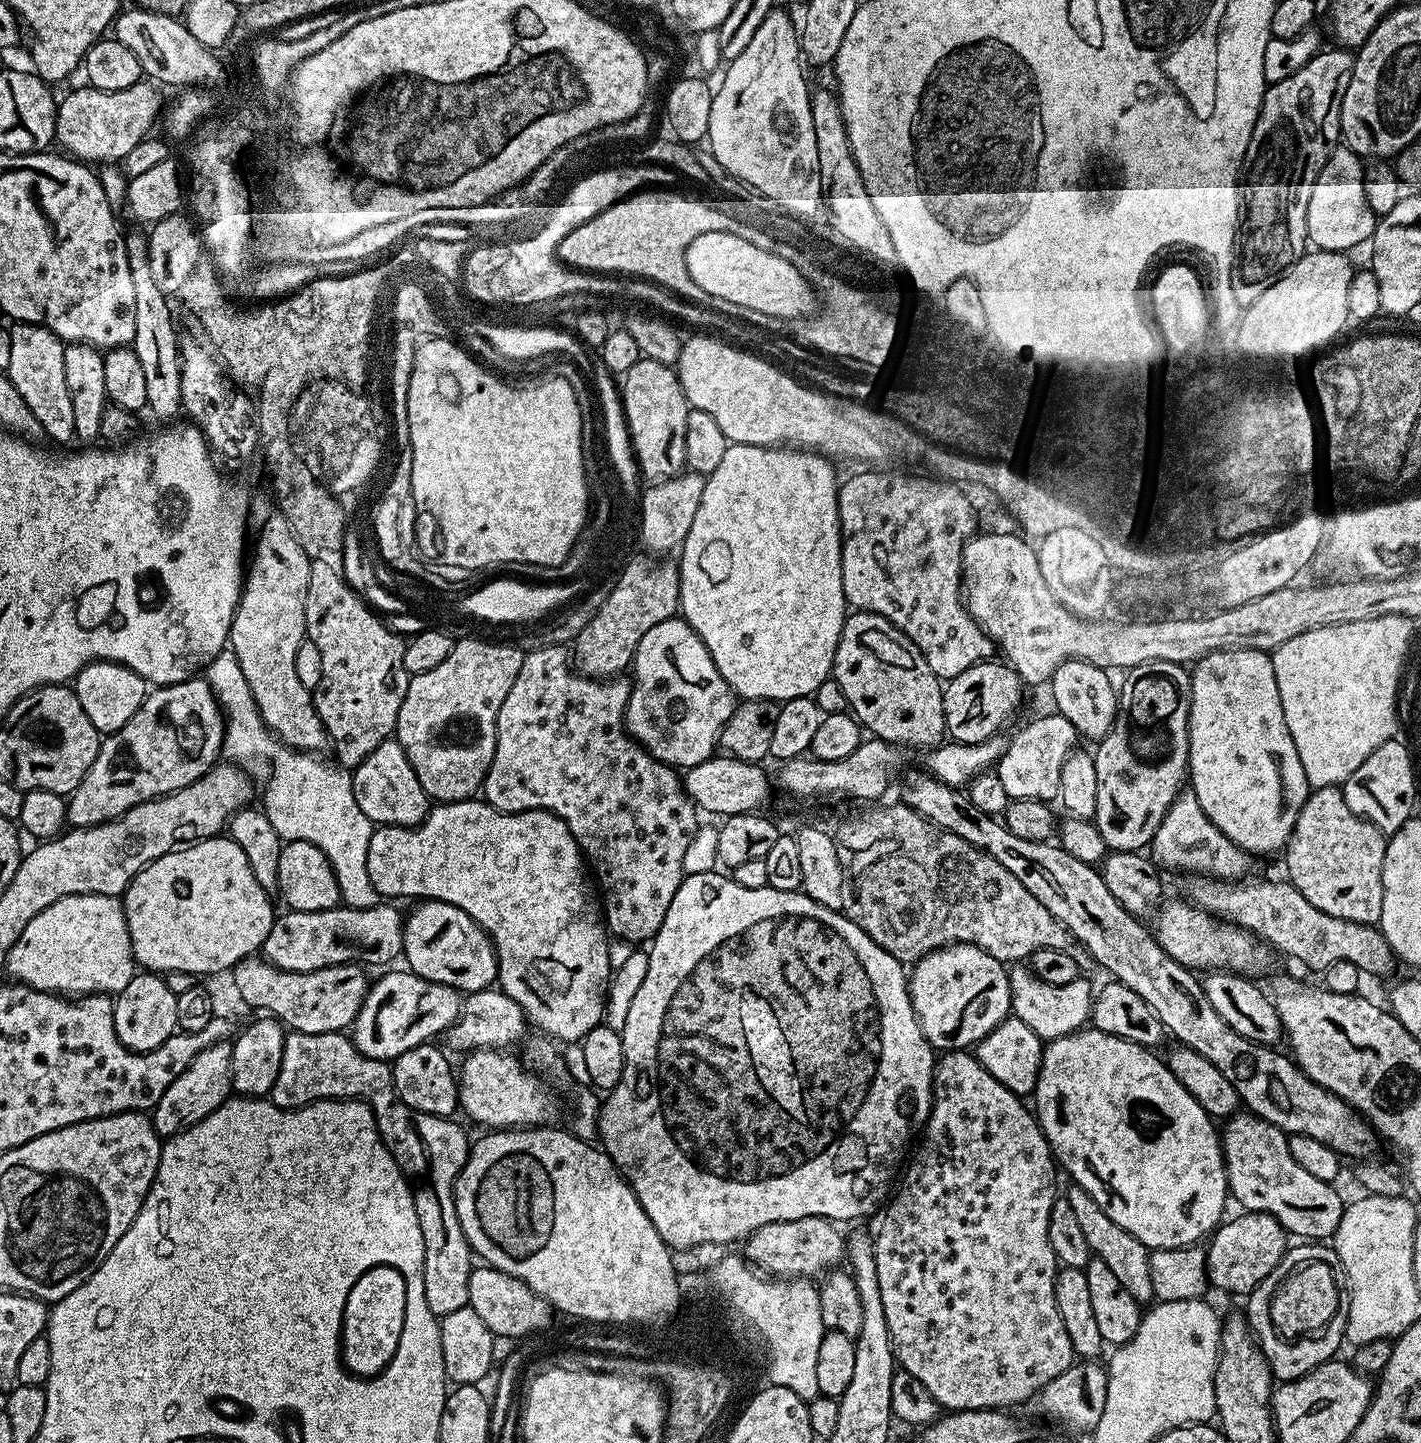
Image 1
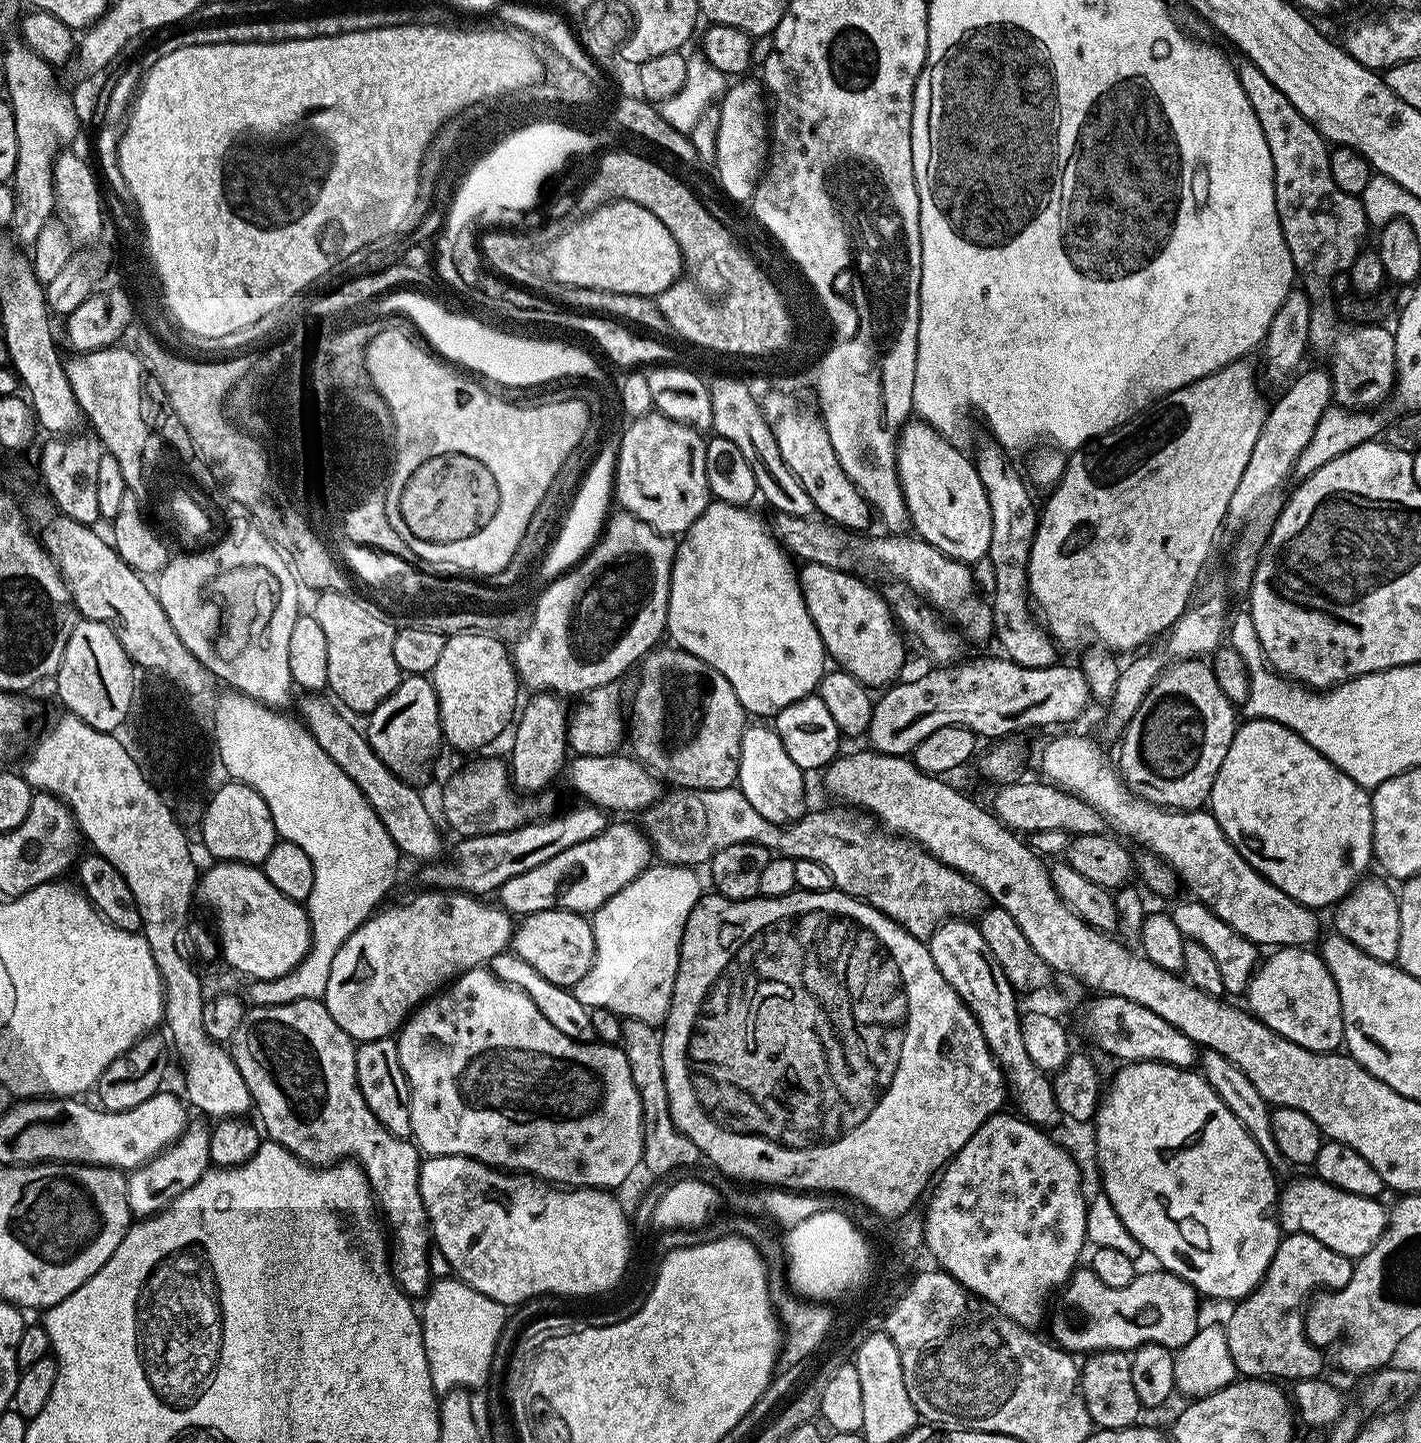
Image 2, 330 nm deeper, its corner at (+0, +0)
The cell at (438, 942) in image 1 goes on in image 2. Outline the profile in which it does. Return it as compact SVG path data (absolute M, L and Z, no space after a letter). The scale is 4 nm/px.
M557 908L535 912L515 925L510 948L522 958L522 962L534 966L542 978L554 982L554 986L572 990L582 978L586 978L586 970L590 970L594 962L596 947L592 921L587 915Z

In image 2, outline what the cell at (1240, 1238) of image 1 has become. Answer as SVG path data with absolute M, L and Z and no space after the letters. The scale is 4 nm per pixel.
M1080 1266L1073 1272L1068 1283L1059 1289L1050 1308L1050 1324L1052 1320L1052 1336L1059 1347L1073 1354L1091 1354L1094 1352L1126 1352L1142 1347L1144 1344L1161 1344L1173 1350L1179 1350L1190 1342L1202 1327L1200 1312L1196 1309L1198 1293L1182 1278L1173 1272L1155 1270L1141 1271L1125 1288L1111 1288L1092 1272L1091 1267Z

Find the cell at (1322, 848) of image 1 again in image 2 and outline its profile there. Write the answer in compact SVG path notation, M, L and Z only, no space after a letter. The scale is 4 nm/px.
M1361 879L1360 883L1335 905L1335 931L1345 936L1358 950L1362 950L1370 958L1378 958L1387 964L1398 958L1398 938L1400 937L1400 919L1398 906L1400 905L1397 893L1391 883L1383 884L1380 880Z

